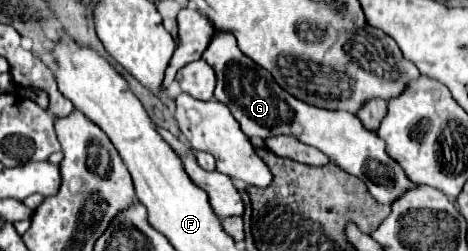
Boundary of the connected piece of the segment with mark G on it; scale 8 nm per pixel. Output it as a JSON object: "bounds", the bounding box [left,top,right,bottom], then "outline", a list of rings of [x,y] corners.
{"bounds":[202,30,418,204],"outline":[[[216,30],[214,40],[210,42],[202,58],[214,68],[218,78],[214,98],[230,108],[232,116],[240,122],[240,128],[248,138],[258,136],[262,140],[268,140],[272,136],[286,134],[298,138],[304,144],[316,146],[330,160],[334,160],[336,166],[364,180],[370,194],[380,204],[392,204],[404,192],[418,188],[418,184],[412,182],[406,172],[388,156],[386,144],[384,140],[380,140],[378,134],[368,132],[360,124],[360,120],[348,112],[328,112],[316,106],[308,106],[302,100],[296,100],[294,96],[284,92],[266,70],[262,70],[258,64],[252,62],[252,58],[240,52],[232,34]]]}

